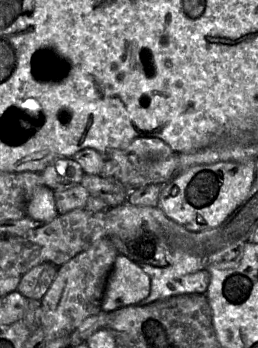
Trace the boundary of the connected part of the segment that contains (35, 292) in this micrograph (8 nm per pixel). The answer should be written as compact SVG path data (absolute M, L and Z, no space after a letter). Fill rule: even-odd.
M53 263L39 264L20 277L17 290L28 299L41 300L54 281L57 270Z

